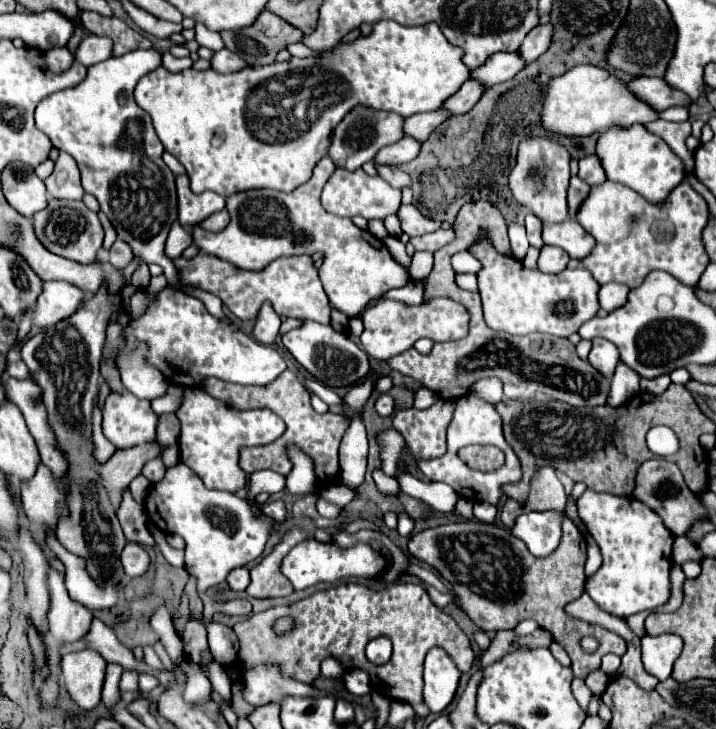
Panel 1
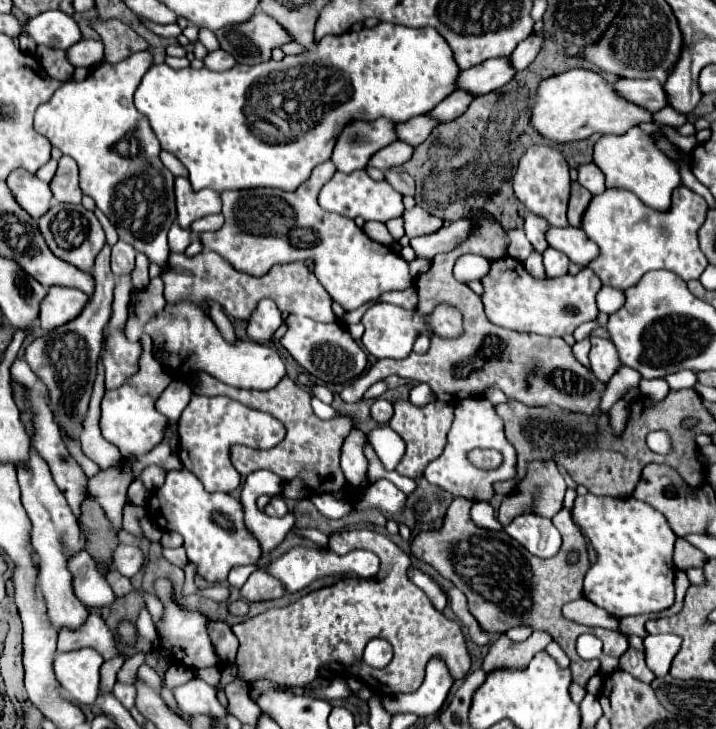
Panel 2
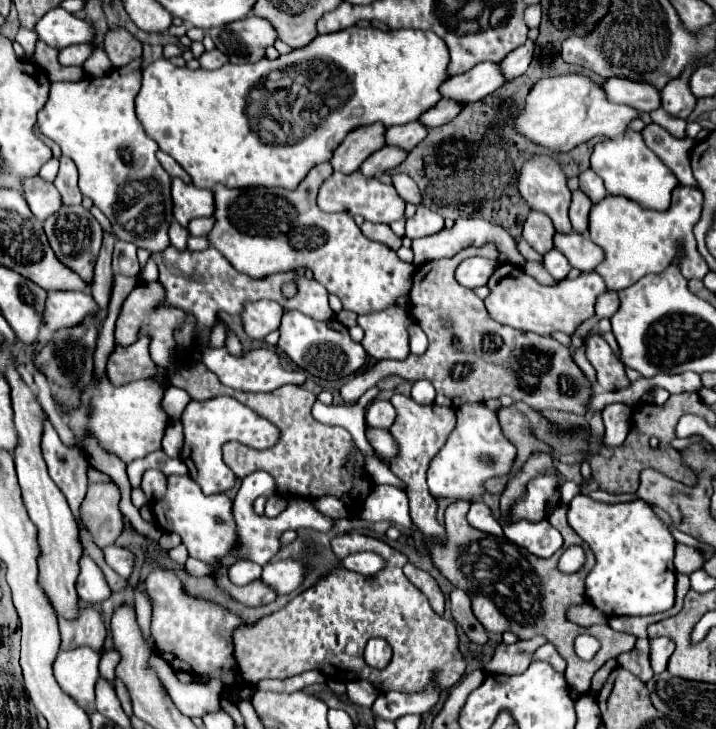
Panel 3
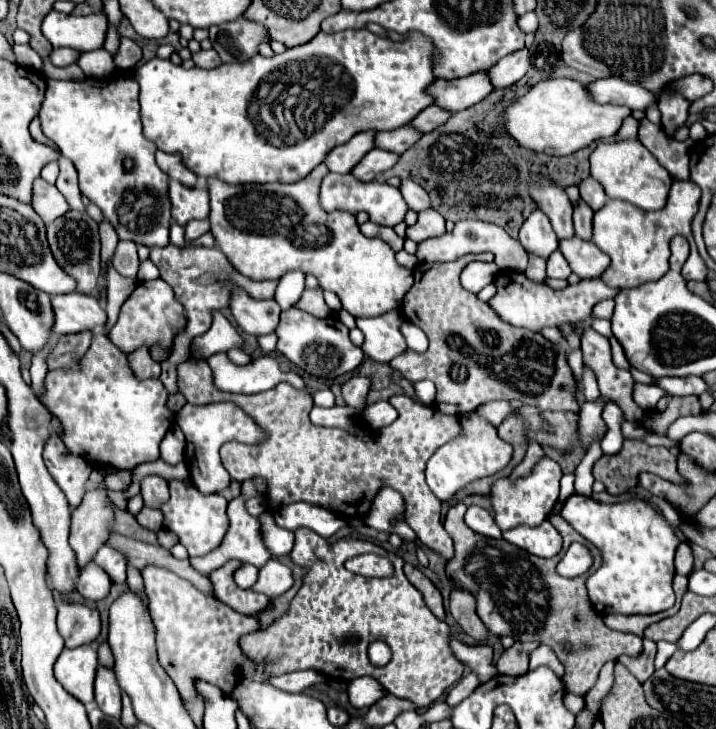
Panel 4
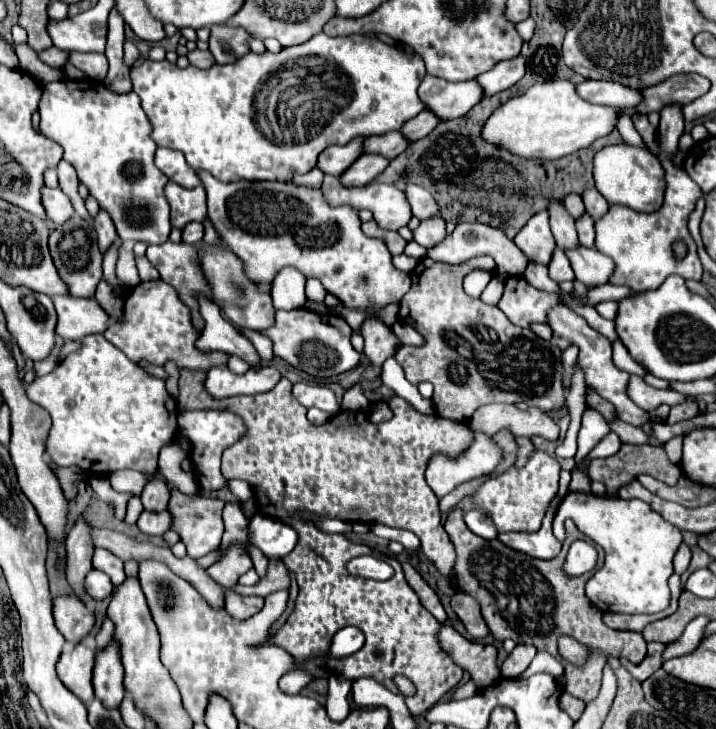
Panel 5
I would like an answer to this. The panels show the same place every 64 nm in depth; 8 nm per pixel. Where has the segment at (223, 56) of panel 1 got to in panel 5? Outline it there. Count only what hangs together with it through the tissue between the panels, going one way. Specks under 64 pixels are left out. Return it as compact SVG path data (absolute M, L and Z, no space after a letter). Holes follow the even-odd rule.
M192 50L188 52L188 62L196 68L208 68L214 64L214 58L210 52L202 52L202 50Z

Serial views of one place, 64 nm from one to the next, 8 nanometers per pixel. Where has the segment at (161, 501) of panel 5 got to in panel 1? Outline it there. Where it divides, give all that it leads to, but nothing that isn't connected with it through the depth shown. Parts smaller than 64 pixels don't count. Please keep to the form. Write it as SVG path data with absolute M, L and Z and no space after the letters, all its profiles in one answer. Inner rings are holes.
M160 458L148 460L148 462L144 464L144 468L142 468L142 476L146 476L150 484L160 482L160 480L164 478L164 472L166 472L166 466L162 464L162 460L160 460Z

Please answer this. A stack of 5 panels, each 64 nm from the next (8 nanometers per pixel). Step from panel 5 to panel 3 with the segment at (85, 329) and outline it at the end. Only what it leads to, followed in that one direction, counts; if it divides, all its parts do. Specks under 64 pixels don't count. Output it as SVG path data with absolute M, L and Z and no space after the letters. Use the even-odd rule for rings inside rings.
M86 290L78 292L48 292L46 302L46 320L44 326L50 332L62 328L74 328L86 318L96 318L100 306L94 302L92 294Z

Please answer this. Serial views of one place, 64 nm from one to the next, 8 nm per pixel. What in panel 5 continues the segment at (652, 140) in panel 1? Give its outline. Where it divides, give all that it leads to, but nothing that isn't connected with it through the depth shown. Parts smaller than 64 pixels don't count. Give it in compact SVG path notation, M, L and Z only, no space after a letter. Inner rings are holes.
M628 144L604 146L594 156L594 180L596 190L608 200L608 204L628 206L636 212L656 212L664 200L664 170L658 158L650 150L634 148Z

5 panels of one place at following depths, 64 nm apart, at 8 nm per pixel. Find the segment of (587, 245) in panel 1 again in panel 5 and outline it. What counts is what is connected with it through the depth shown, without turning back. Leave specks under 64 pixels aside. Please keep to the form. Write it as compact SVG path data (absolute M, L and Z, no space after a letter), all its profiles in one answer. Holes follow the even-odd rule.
M578 246L576 250L566 254L570 258L572 270L576 274L576 280L582 282L588 288L610 284L610 278L614 274L614 262L612 258L600 254L594 248Z

